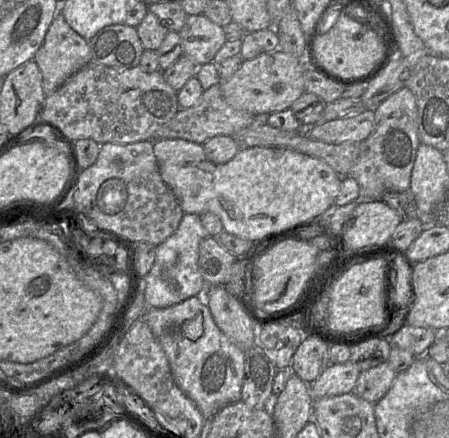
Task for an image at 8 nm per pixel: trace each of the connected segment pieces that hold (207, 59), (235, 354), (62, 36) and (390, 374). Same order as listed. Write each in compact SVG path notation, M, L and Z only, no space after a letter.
M203 14L188 15L179 35L182 54L199 66L213 62L216 53L227 41L223 27Z
M192 296L166 308L147 305L147 310L141 319L149 326L165 352L176 385L197 405L205 419L213 418L223 406L241 400L245 351L218 328L203 296Z
M56 9L44 41L35 53L33 61L41 71L46 97L54 93L77 70L90 63L92 55L88 41L74 31L65 21L63 13Z
M388 361L362 371L357 379L353 393L358 397L375 404L391 388L397 373Z

